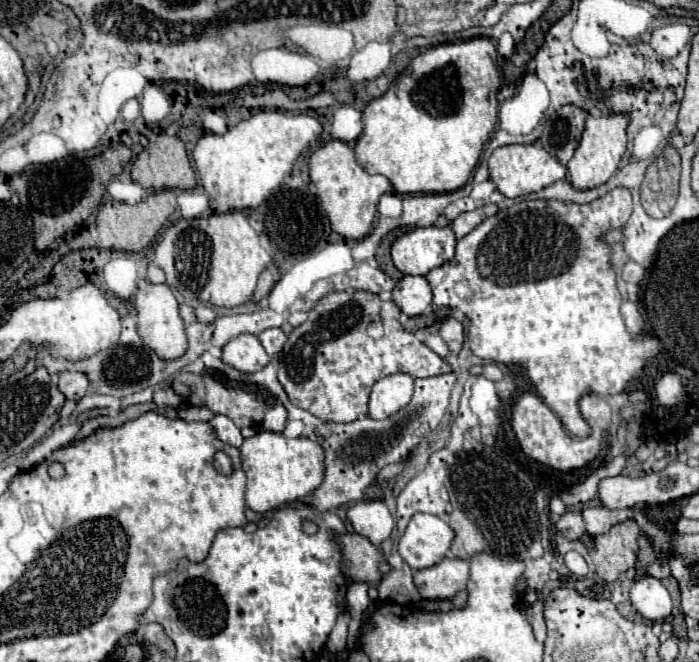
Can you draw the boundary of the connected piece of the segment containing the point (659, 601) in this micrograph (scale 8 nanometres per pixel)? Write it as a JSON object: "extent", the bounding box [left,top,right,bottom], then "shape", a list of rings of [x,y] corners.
{"extent":[630,576,672,622],"shape":[[[646,576],[632,584],[630,600],[634,608],[652,622],[664,622],[672,614],[672,598],[662,580]]]}

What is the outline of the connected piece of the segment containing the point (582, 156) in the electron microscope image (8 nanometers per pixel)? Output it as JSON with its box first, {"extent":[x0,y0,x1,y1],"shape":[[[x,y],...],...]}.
{"extent":[566,112,630,190],"shape":[[[610,112],[608,116],[588,116],[586,120],[586,130],[582,134],[582,140],[574,152],[574,158],[566,164],[568,168],[568,176],[572,186],[586,190],[586,188],[594,188],[604,184],[620,166],[620,160],[626,152],[628,146],[628,124],[630,124],[630,116],[628,114],[614,114]]]}

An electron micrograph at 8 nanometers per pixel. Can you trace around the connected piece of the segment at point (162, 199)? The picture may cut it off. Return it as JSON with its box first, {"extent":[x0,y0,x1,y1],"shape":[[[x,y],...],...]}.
{"extent":[96,190,176,252],"shape":[[[172,190],[150,192],[142,202],[134,206],[108,198],[104,200],[104,204],[96,214],[96,230],[100,238],[98,244],[102,244],[102,248],[114,248],[114,250],[132,250],[132,252],[144,250],[154,240],[154,236],[168,220],[168,216],[174,212],[174,208],[176,208],[176,196]]]}

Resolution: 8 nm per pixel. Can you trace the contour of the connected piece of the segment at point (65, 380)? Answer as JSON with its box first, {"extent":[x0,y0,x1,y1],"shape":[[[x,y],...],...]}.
{"extent":[58,372,88,400],"shape":[[[62,372],[58,376],[58,388],[68,400],[80,400],[88,392],[88,376],[84,372]]]}

